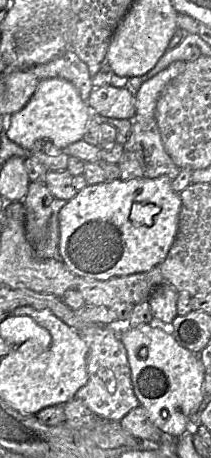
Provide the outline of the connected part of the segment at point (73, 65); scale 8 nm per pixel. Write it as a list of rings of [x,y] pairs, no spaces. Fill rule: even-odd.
[[[67,49],[60,56],[47,63],[31,66],[26,70],[32,72],[40,80],[62,78],[71,82],[85,102],[87,102],[93,88],[88,65],[71,49]]]

